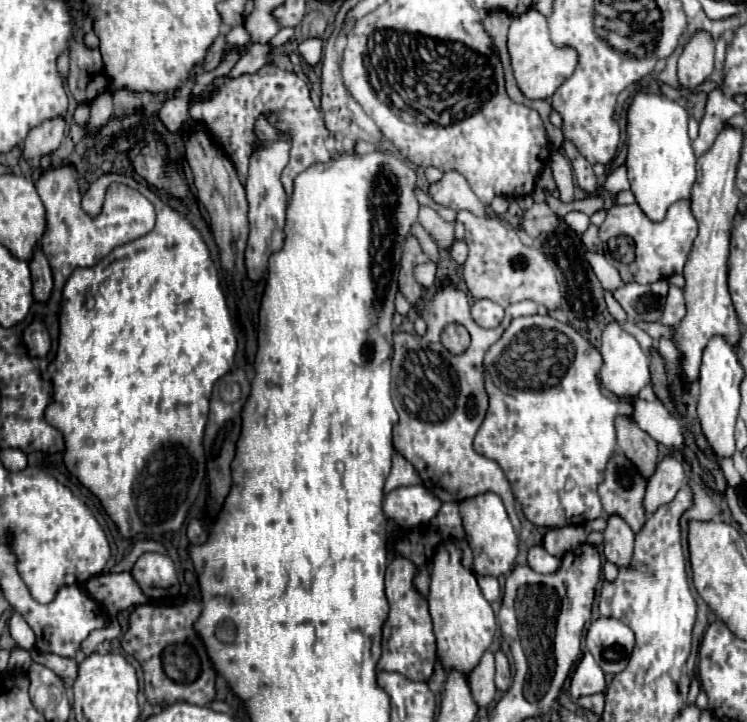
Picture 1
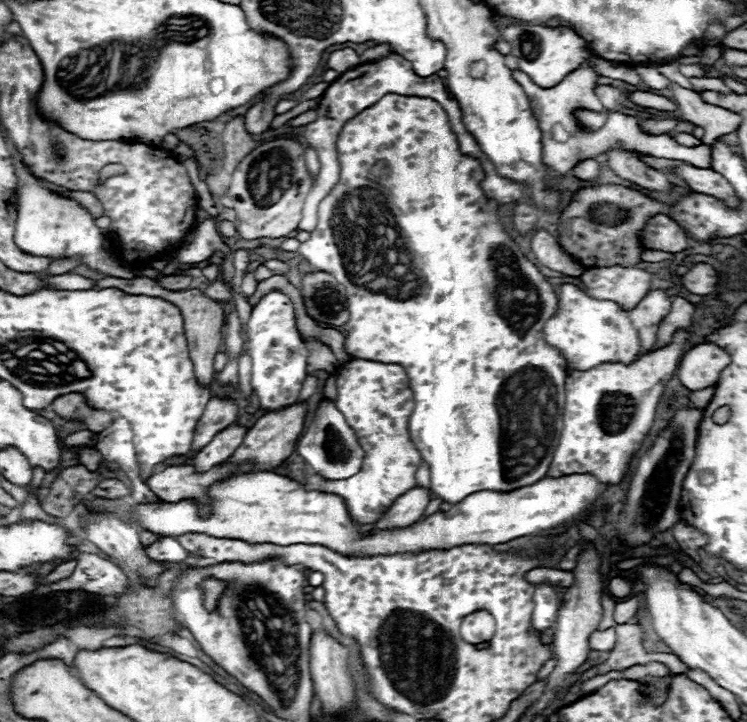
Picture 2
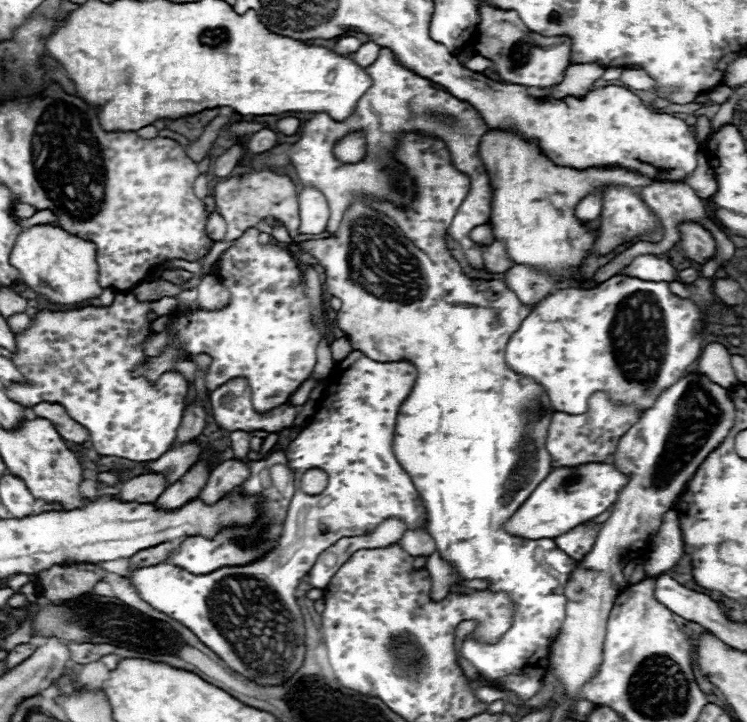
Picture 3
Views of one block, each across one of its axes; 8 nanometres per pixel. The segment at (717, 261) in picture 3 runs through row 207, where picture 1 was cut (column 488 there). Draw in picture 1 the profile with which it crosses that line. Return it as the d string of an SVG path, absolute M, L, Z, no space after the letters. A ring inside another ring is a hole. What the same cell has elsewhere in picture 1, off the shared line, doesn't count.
M490 650L484 652L478 666L468 674L472 698L478 706L488 706L496 696L494 684L494 654Z

